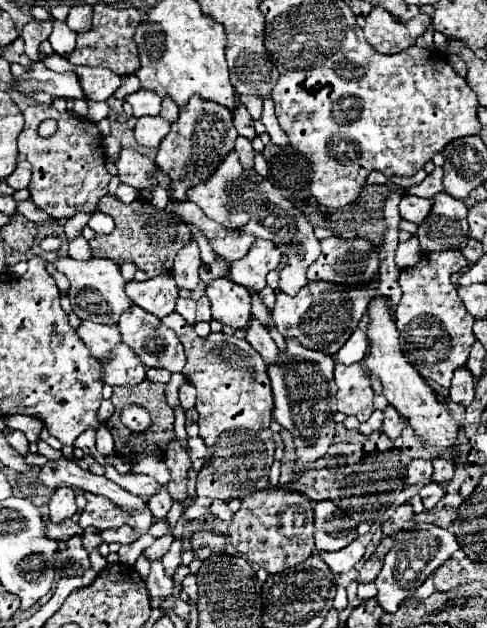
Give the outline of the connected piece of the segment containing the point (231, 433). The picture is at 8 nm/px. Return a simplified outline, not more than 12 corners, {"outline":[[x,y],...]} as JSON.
{"outline":[[175,311],[207,445],[197,501],[269,485],[267,363],[245,339],[199,337]]}

